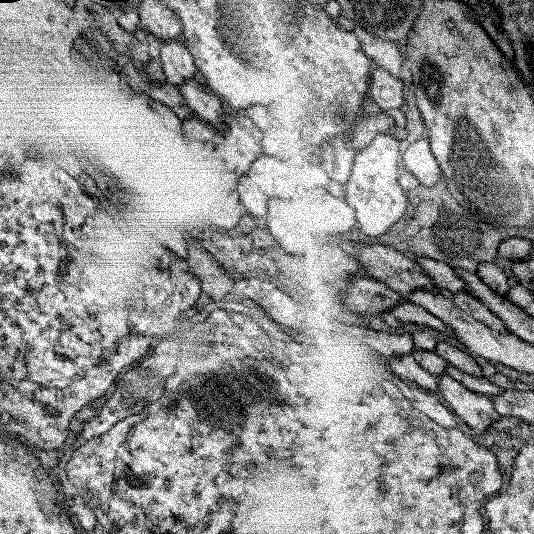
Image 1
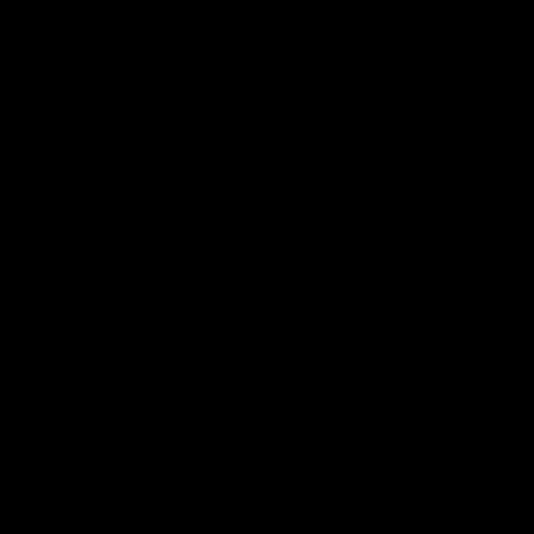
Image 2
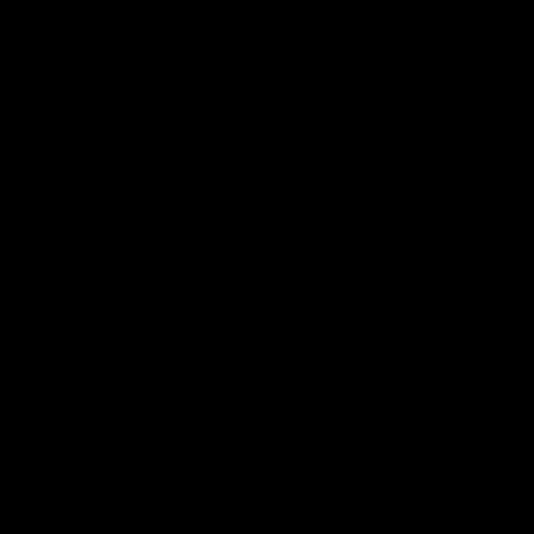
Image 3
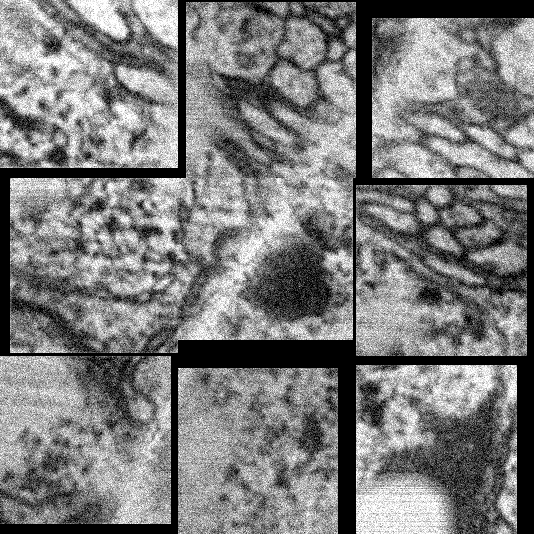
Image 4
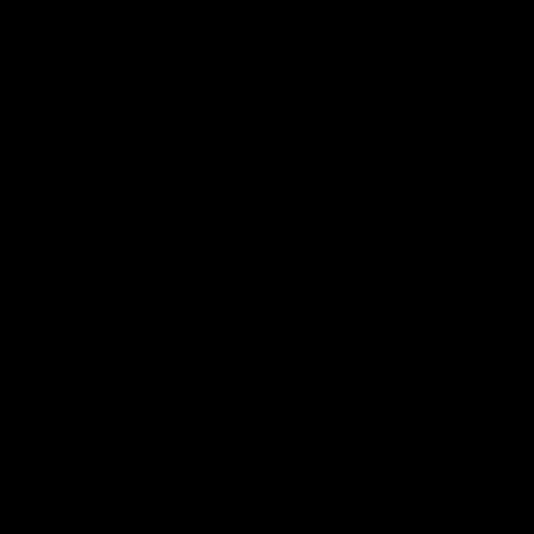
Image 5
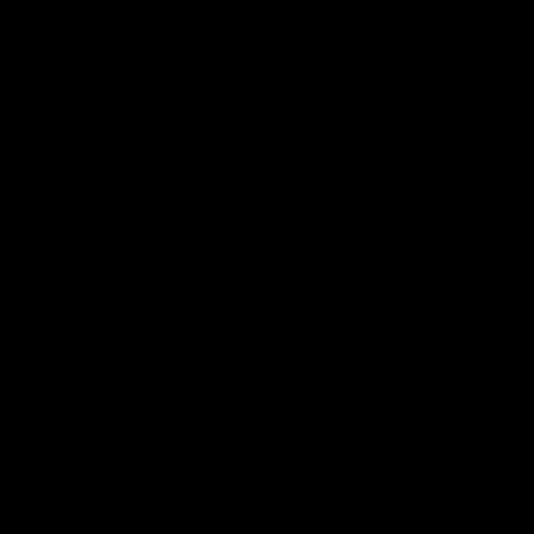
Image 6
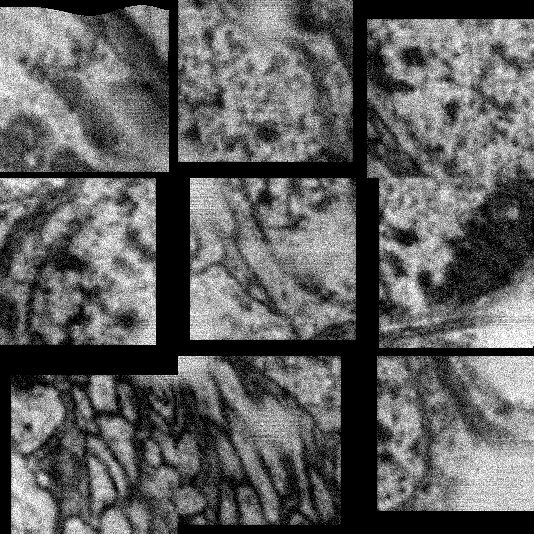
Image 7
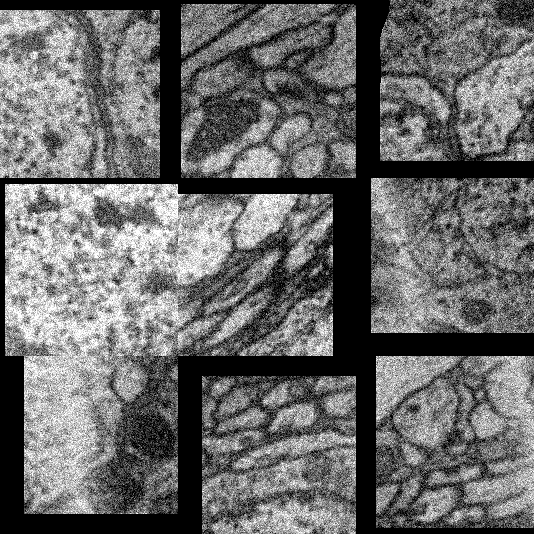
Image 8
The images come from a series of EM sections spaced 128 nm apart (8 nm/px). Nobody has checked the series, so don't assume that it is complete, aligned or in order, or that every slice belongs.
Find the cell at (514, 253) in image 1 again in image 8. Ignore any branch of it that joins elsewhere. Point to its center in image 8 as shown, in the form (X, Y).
(347, 157)

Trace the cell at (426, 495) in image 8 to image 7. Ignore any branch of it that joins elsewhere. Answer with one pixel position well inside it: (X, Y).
(119, 434)

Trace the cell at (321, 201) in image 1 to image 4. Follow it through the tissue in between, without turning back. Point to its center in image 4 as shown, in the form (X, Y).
(336, 86)

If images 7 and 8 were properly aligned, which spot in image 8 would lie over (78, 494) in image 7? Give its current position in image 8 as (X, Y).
(326, 140)

